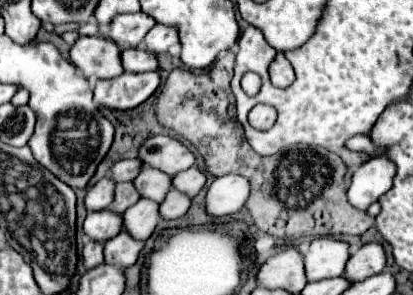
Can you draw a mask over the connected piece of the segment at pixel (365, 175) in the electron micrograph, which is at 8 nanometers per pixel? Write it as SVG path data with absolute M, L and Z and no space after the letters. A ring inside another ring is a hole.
M370 158L352 174L352 184L348 188L348 198L354 208L366 210L384 192L392 188L396 176L396 164L390 158Z

